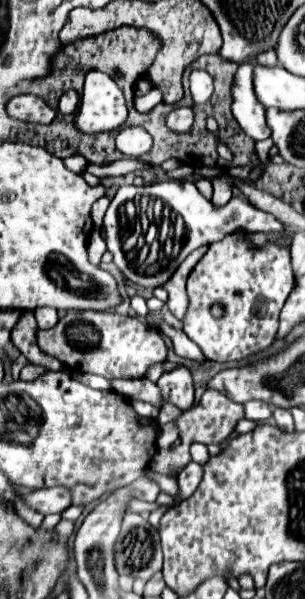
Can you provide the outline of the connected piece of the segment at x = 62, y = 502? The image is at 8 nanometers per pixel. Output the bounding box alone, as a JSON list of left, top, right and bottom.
[21,488,71,516]

